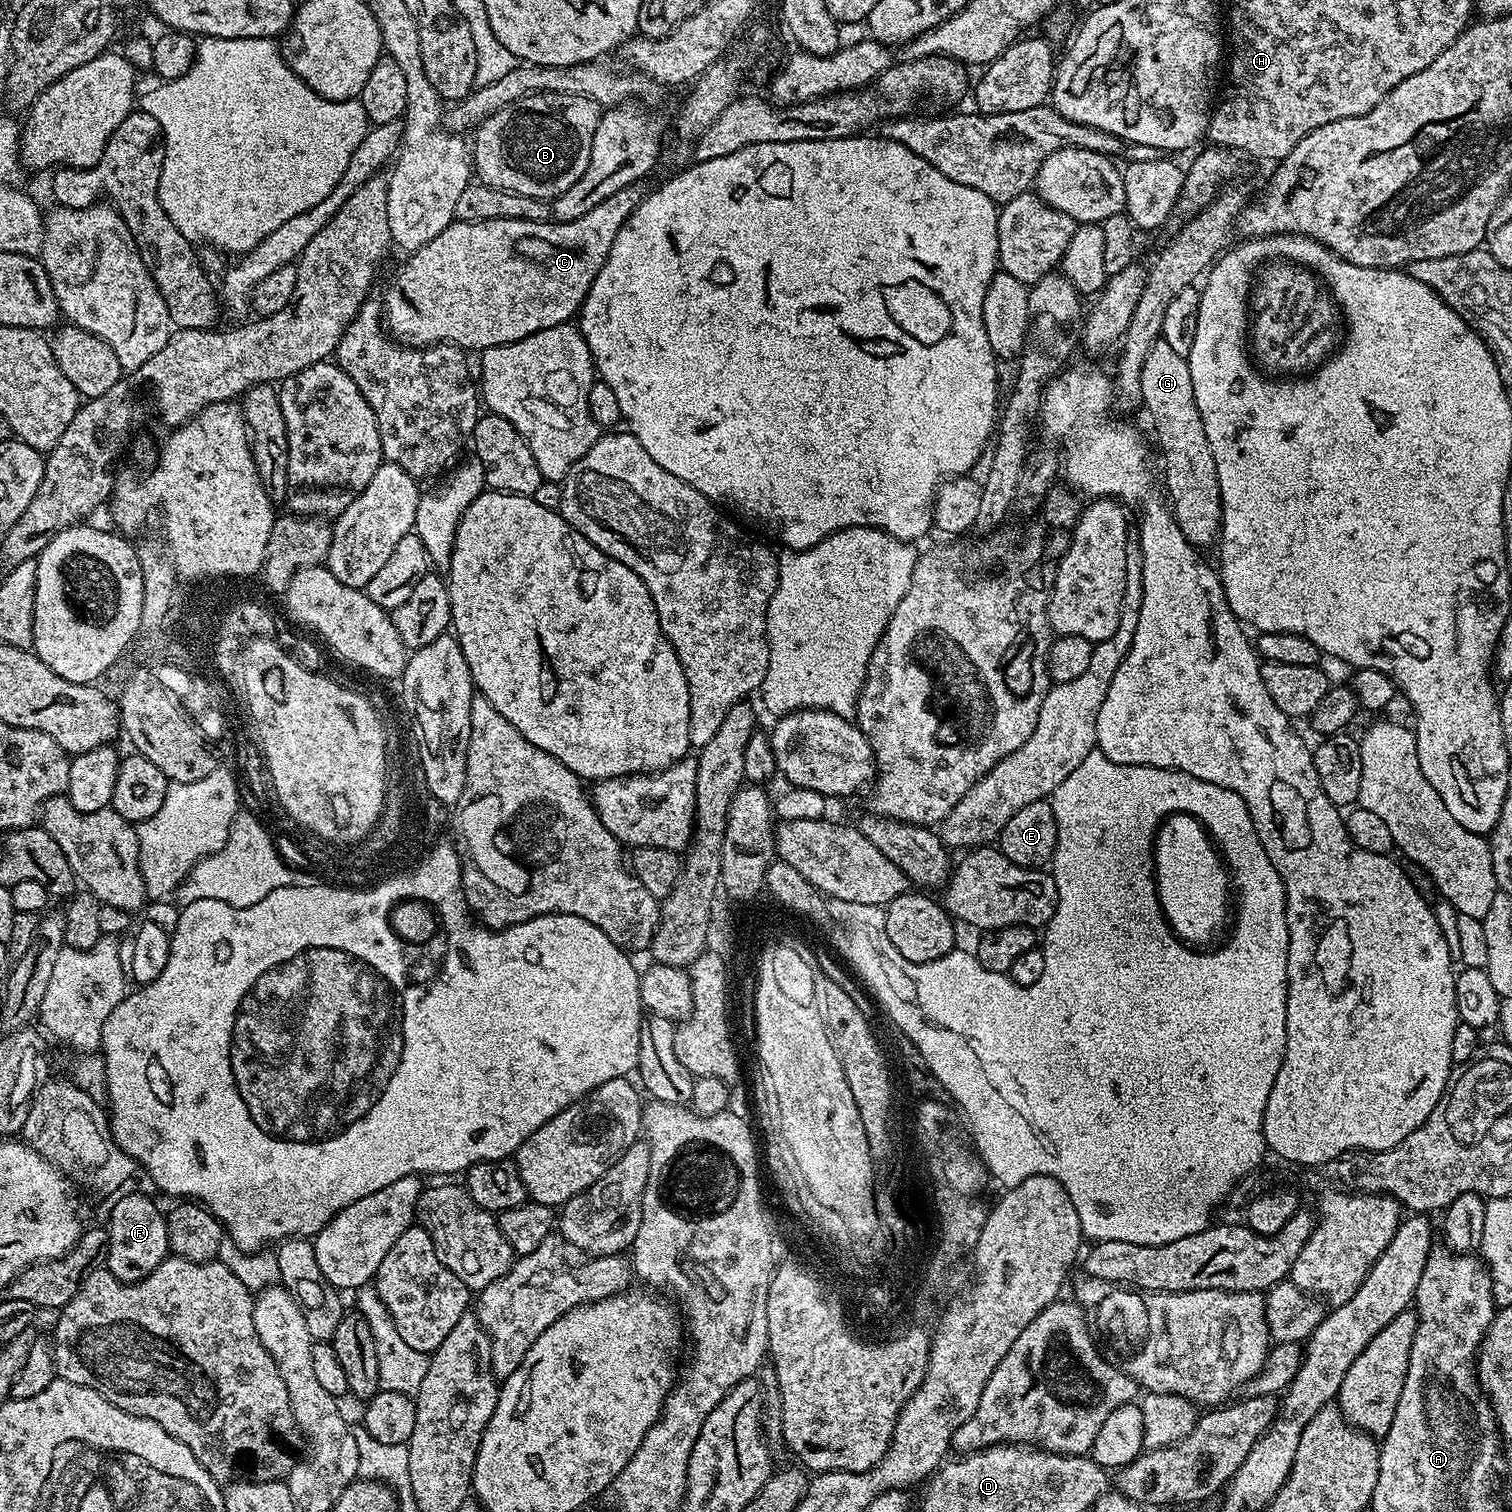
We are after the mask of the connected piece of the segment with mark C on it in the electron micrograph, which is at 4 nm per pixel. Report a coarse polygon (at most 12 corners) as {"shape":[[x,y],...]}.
{"shape":[[644,200],[461,220],[382,296],[399,343],[483,350],[569,323]]}

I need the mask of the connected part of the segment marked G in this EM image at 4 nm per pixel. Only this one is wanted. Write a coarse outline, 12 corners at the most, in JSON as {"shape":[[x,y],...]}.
{"shape":[[1163,338],[1142,362],[1140,404],[1164,455],[1185,539],[1220,535],[1220,487],[1188,357]]}

